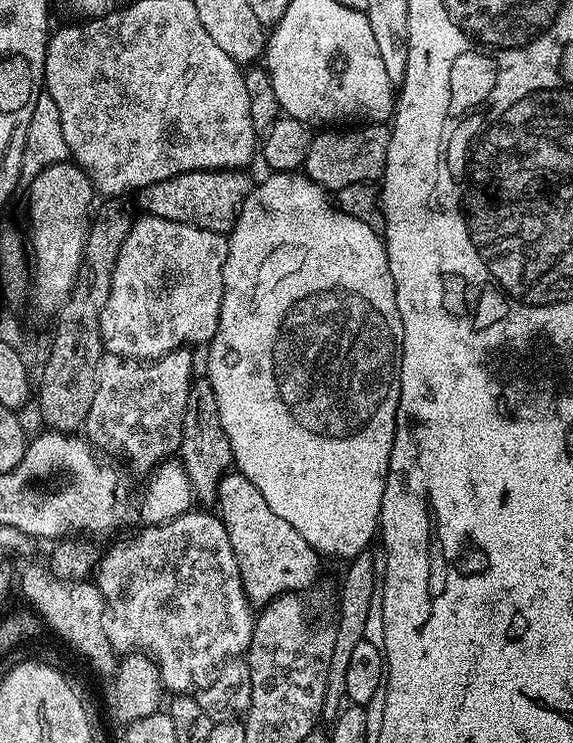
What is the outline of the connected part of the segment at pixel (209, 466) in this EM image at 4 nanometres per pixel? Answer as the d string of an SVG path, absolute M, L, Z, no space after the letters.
M207 378L193 379L190 394L186 394L186 414L182 418L178 459L190 478L193 497L204 503L201 505L215 505L218 482L233 467L233 463L230 442L226 438L226 430L222 430L222 418L218 418L218 398L214 398L214 386Z

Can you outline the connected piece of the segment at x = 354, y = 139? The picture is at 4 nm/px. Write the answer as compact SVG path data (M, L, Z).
M387 123L352 126L349 132L320 130L313 135L304 159L303 171L308 179L321 184L326 190L338 190L342 186L354 186L354 182L376 182L384 175L386 150L392 133Z

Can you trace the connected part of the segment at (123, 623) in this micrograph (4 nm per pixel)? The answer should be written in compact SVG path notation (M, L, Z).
M189 510L173 520L141 527L137 536L118 541L105 556L101 555L94 569L94 583L104 599L104 625L110 646L117 654L142 652L152 657L160 667L161 682L172 694L191 693L196 680L208 671L219 669L229 658L243 657L256 625L254 608L244 592L226 526L219 515L211 516L208 510L196 511Z

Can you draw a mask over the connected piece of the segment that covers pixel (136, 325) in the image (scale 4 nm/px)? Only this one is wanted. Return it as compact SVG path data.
M141 215L122 242L110 298L102 310L105 353L145 361L192 344L207 345L218 330L227 257L228 241L219 232Z

